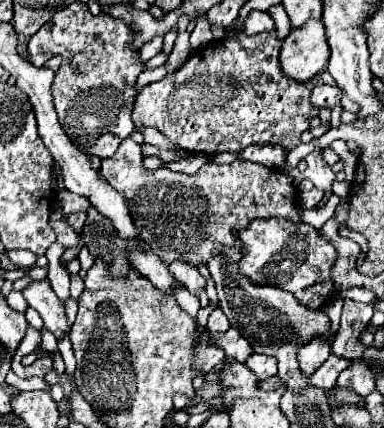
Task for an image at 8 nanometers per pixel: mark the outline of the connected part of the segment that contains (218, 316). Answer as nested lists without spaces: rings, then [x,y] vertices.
[[[213,309],[213,313],[209,315],[209,321],[207,321],[207,329],[209,331],[227,331],[231,325],[229,325],[229,319],[225,317],[225,313],[221,309]]]

